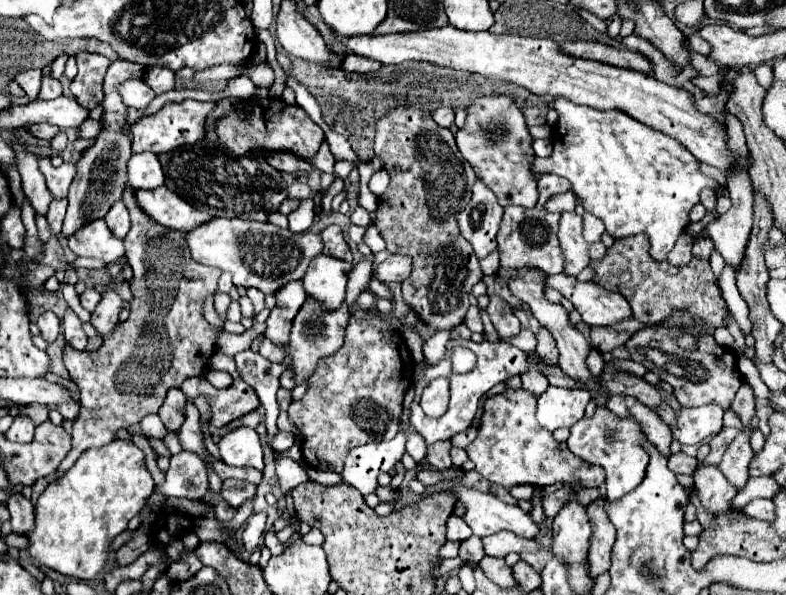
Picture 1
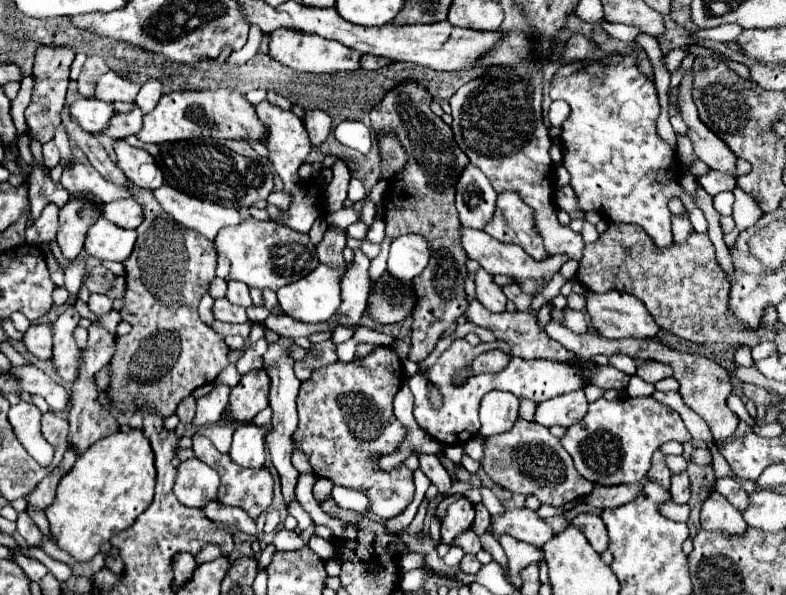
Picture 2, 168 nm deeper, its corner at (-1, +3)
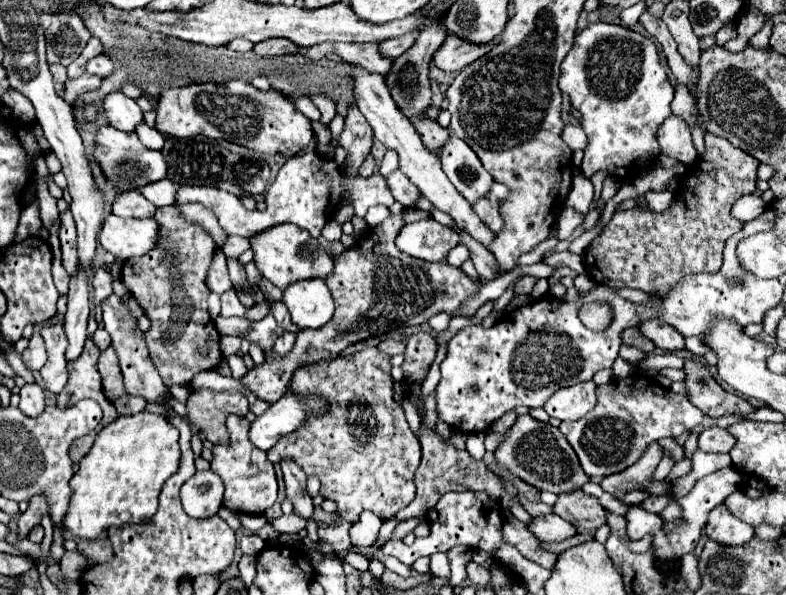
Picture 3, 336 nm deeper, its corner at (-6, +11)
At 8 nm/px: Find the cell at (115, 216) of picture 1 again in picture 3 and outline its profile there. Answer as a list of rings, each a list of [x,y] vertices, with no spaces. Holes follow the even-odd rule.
[[[136,190],[118,192],[112,204],[112,214],[120,218],[150,218],[154,216],[154,212],[156,212],[156,206],[144,200],[144,196],[140,196],[140,192]]]

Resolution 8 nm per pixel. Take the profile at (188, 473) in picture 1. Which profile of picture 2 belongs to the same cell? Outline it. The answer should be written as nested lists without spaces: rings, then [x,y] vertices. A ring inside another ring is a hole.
[[[197,458],[183,462],[177,468],[177,480],[173,492],[177,500],[187,508],[205,508],[217,498],[219,474]]]

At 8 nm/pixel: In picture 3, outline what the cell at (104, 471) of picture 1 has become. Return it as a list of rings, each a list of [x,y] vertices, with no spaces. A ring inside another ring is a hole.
[[[138,412],[104,426],[90,452],[80,460],[72,480],[72,498],[62,526],[76,538],[96,540],[110,526],[148,522],[158,508],[162,484],[178,468],[178,432],[160,414]]]

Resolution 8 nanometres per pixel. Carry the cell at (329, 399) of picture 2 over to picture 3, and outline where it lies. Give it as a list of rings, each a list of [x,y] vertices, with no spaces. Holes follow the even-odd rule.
[[[362,350],[352,356],[336,356],[330,360],[322,360],[320,364],[308,364],[294,372],[292,376],[292,392],[298,396],[324,396],[326,410],[324,416],[310,414],[302,428],[282,436],[278,444],[268,452],[268,458],[280,462],[282,456],[296,460],[308,476],[316,474],[322,482],[320,494],[338,504],[338,512],[342,518],[356,522],[364,510],[372,510],[382,520],[392,518],[400,508],[408,506],[414,500],[416,484],[414,474],[420,464],[420,444],[416,434],[410,430],[402,404],[394,400],[394,380],[390,376],[392,364],[390,356],[380,350]]]

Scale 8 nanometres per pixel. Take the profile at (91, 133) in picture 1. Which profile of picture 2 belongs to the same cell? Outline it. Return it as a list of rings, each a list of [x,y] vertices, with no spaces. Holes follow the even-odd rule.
[[[135,108],[135,110],[129,112],[129,114],[119,114],[119,116],[111,122],[111,126],[105,128],[103,132],[105,132],[107,136],[111,136],[111,138],[125,138],[125,136],[131,136],[131,134],[137,134],[139,128],[141,128],[141,118],[143,118],[141,110]]]

